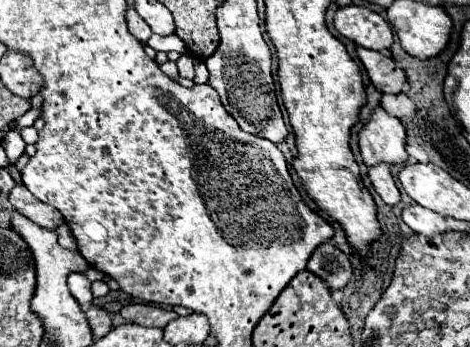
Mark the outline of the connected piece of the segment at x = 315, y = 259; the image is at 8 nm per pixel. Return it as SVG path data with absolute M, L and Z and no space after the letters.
M322 243L310 257L306 271L318 275L330 289L342 289L352 277L350 259L332 243Z

